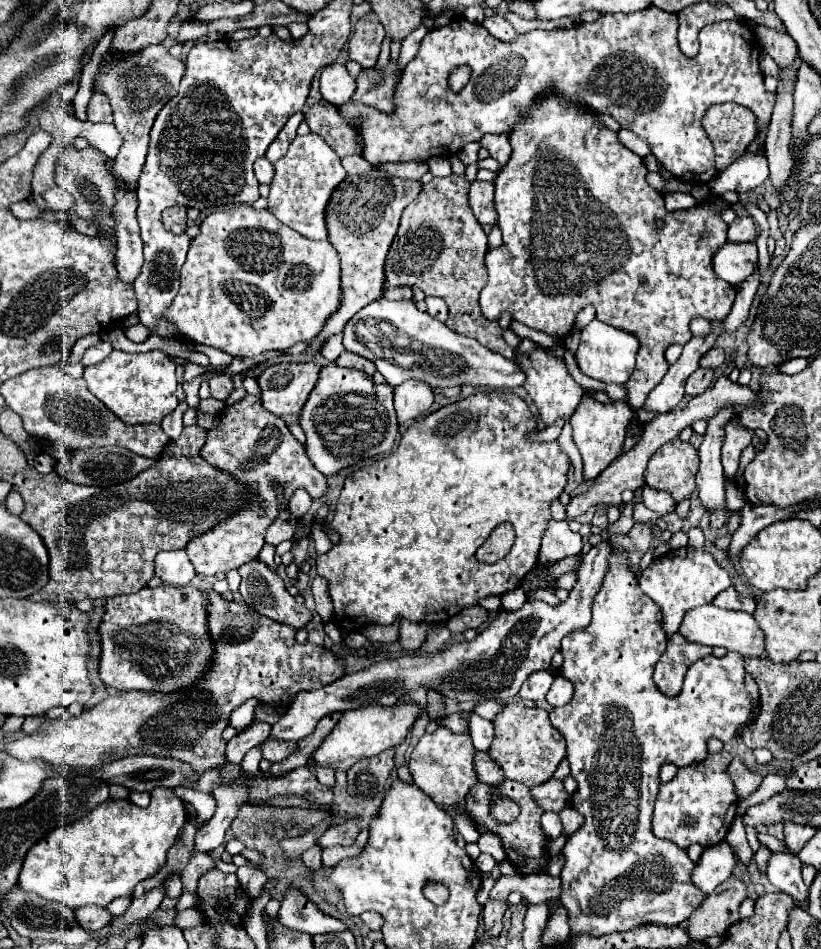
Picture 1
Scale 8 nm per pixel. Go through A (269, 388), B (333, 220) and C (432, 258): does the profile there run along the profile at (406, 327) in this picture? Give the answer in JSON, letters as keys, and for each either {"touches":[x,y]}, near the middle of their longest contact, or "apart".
{"A":"apart","B":{"touches":[359,310]},"C":{"touches":[479,342]}}

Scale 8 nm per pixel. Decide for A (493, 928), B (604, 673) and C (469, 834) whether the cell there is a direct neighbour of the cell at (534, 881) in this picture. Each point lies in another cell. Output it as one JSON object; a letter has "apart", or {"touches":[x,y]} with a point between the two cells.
{"A":{"touches":[498,898]},"B":{"touches":[560,886]},"C":"apart"}

